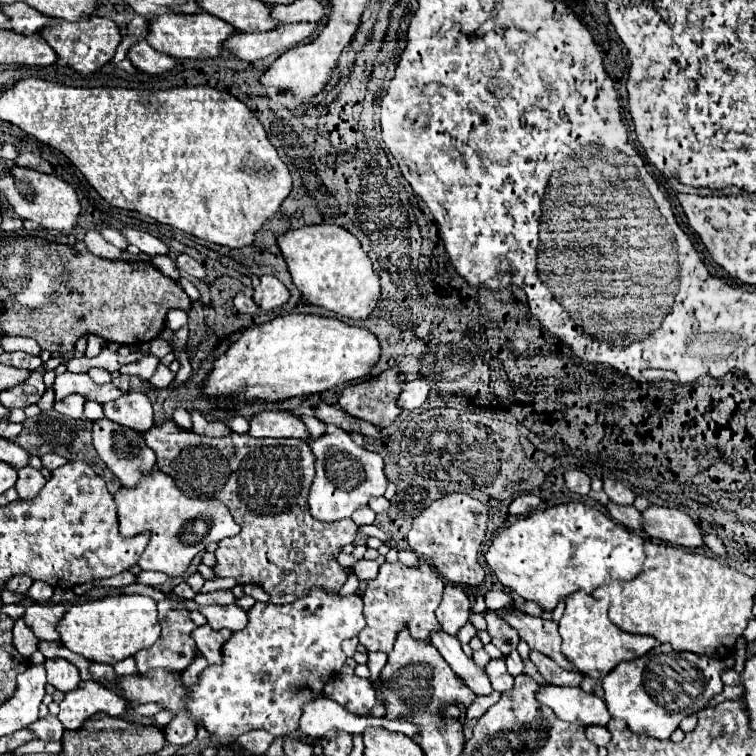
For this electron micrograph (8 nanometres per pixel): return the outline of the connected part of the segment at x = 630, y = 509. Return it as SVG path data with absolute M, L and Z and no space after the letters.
M608 504L606 506L610 516L618 522L618 524L624 524L626 528L634 530L634 532L642 532L642 512L638 512L634 506L618 506L618 504Z

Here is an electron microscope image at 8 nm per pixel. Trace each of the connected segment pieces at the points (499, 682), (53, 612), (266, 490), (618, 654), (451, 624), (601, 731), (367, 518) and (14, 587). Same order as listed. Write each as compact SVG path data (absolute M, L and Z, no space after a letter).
M504 658L500 660L490 660L488 666L486 666L486 674L490 678L490 684L494 690L498 692L506 692L514 686L514 678L506 672L506 664L504 664Z
M32 604L24 614L24 622L34 632L36 638L40 638L40 640L60 640L56 626L58 626L62 614L64 614L62 606Z
M174 420L154 424L144 432L146 444L156 452L156 466L174 478L178 488L200 500L218 500L226 504L232 518L240 524L240 534L218 542L216 576L236 578L238 584L258 584L274 604L288 604L302 596L306 588L322 586L326 590L340 590L346 582L348 570L336 562L336 556L344 544L354 542L358 526L352 520L320 522L310 516L308 492L314 480L314 454L304 440L298 438L252 438L250 434L228 434L222 438L200 436L192 430L180 428Z
M574 592L566 598L564 616L560 620L560 636L562 636L562 652L574 662L578 672L588 674L590 678L606 676L616 664L624 660L632 660L636 656L644 656L648 650L658 646L658 640L652 636L636 636L616 628L608 620L608 600L596 600L586 592Z
M448 584L444 588L444 598L442 604L436 610L440 630L456 636L458 630L468 622L468 612L470 612L470 600L462 592L462 588Z
M586 726L586 738L596 746L606 746L610 742L610 732L606 726Z
M369 506L359 508L352 515L352 520L357 525L373 524L376 518L376 513L372 511Z
M20 574L20 576L14 576L14 578L10 578L8 582L6 582L6 590L10 590L10 592L14 592L14 594L26 594L28 592L28 588L30 588L30 584L32 584L32 578L30 576L24 576L24 574Z

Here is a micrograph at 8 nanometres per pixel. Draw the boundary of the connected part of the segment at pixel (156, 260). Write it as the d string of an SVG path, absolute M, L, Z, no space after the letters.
M157 255L152 259L151 263L160 270L162 274L173 280L178 281L182 277L182 274L179 273L179 270L169 256Z

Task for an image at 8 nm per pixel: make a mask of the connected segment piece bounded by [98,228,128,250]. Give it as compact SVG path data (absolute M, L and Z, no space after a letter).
M98 228L98 232L100 232L110 244L114 244L114 246L120 248L120 250L124 250L124 248L128 246L128 242L124 240L124 236L122 236L118 230L114 230L114 228Z

